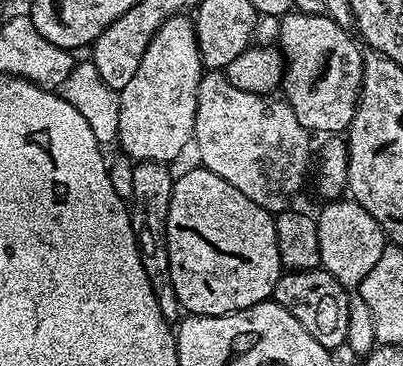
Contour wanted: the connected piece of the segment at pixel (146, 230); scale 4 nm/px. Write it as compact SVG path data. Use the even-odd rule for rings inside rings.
M136 162L132 171L133 195L129 202L129 210L141 265L145 265L145 277L149 277L149 285L153 285L153 297L157 297L157 305L161 313L168 321L175 321L180 318L181 308L177 289L173 289L173 281L169 273L169 249L167 248L167 218L175 179L162 163Z

